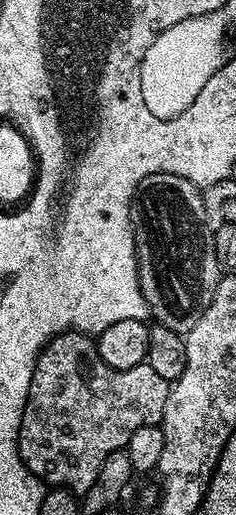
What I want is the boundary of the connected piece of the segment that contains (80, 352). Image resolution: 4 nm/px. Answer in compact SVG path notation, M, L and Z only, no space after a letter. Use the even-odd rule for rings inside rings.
M78 330L58 334L43 348L35 362L33 380L27 393L27 407L23 410L23 430L35 430L35 438L20 437L19 455L21 460L37 476L39 481L51 488L70 490L82 496L93 488L105 456L124 449L127 441L142 426L159 426L163 421L165 400L171 391L171 383L161 380L157 372L146 364L128 370L114 370L101 360L96 339Z

